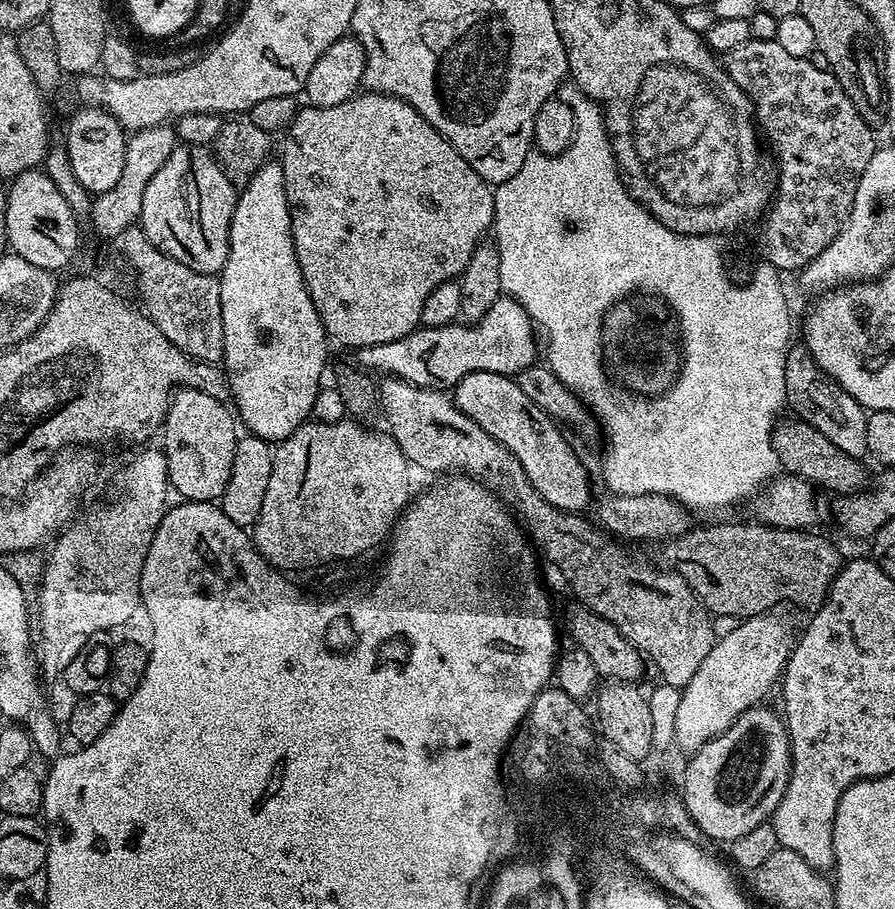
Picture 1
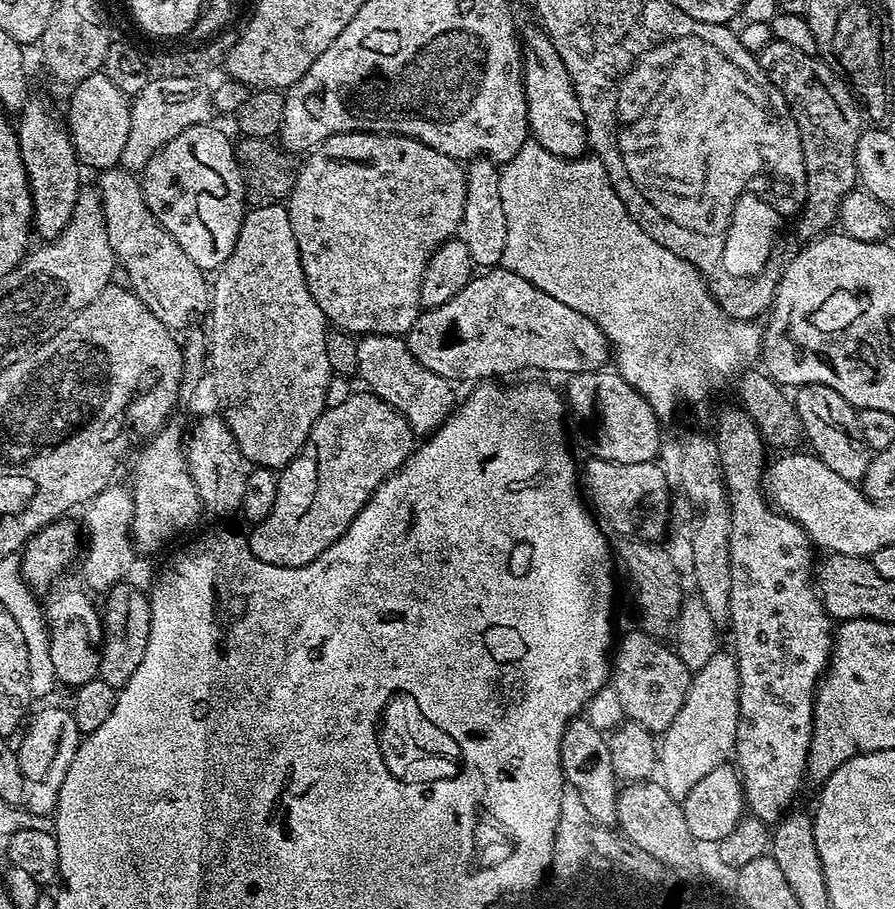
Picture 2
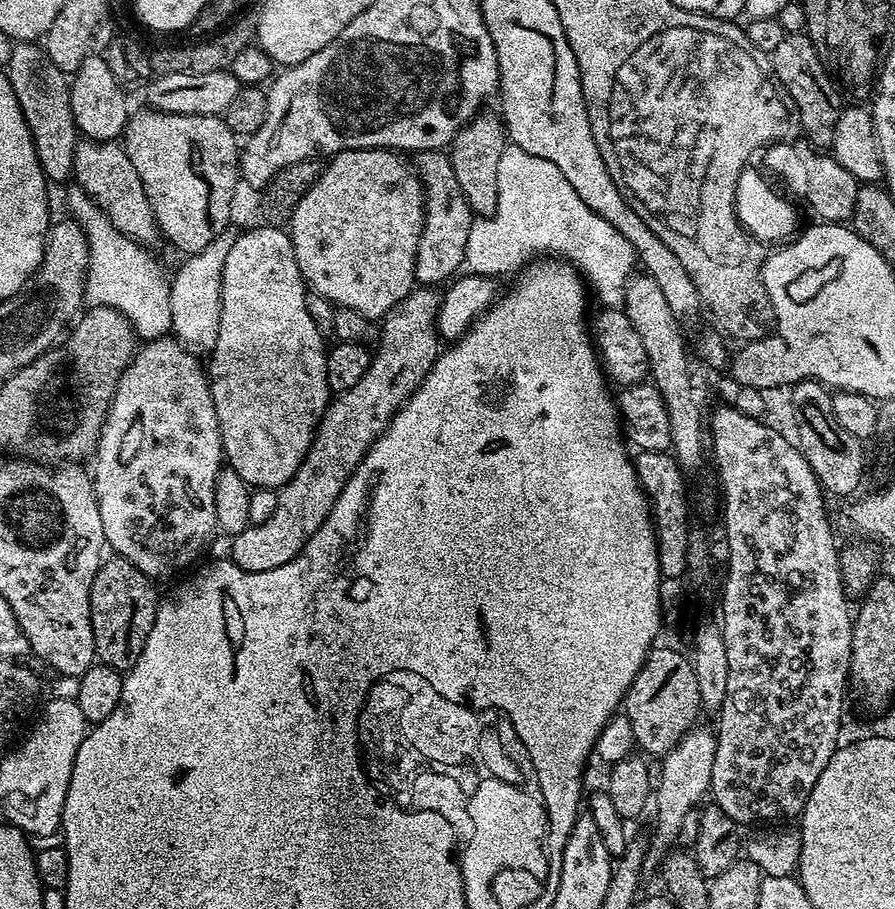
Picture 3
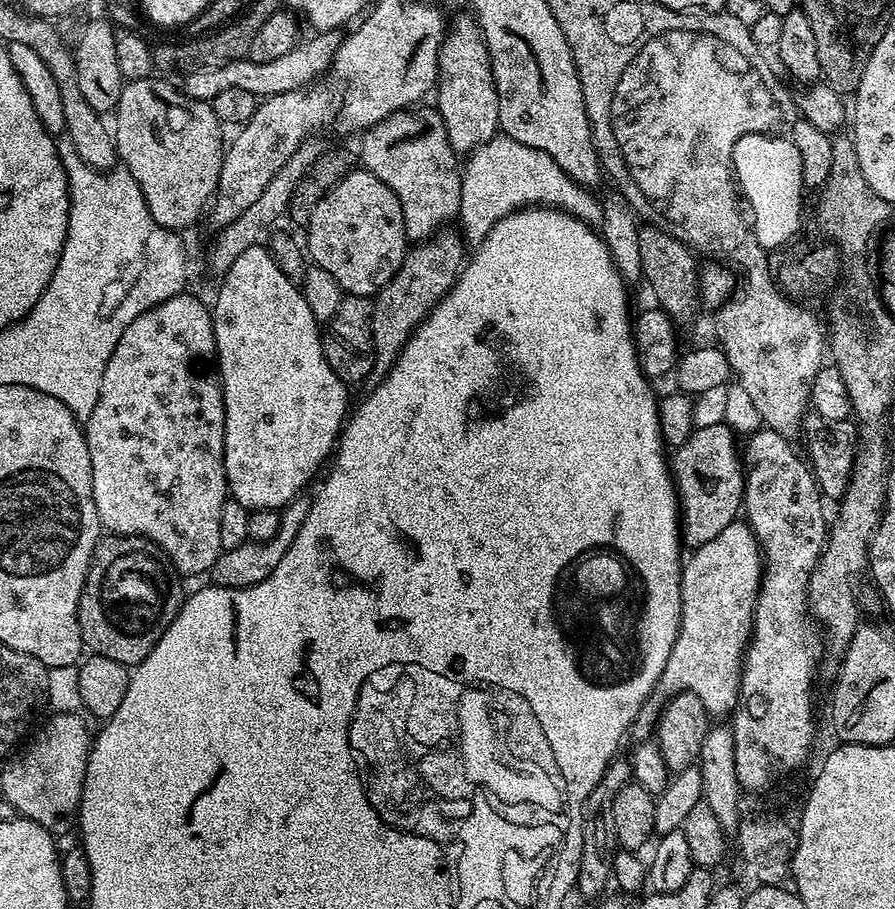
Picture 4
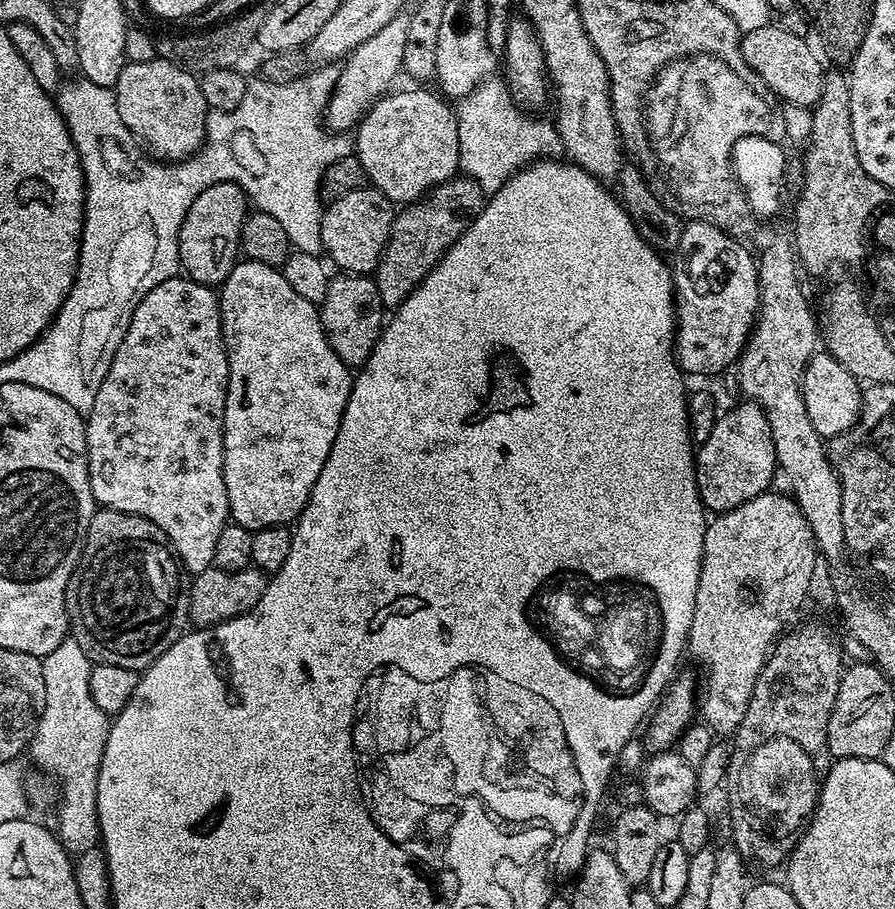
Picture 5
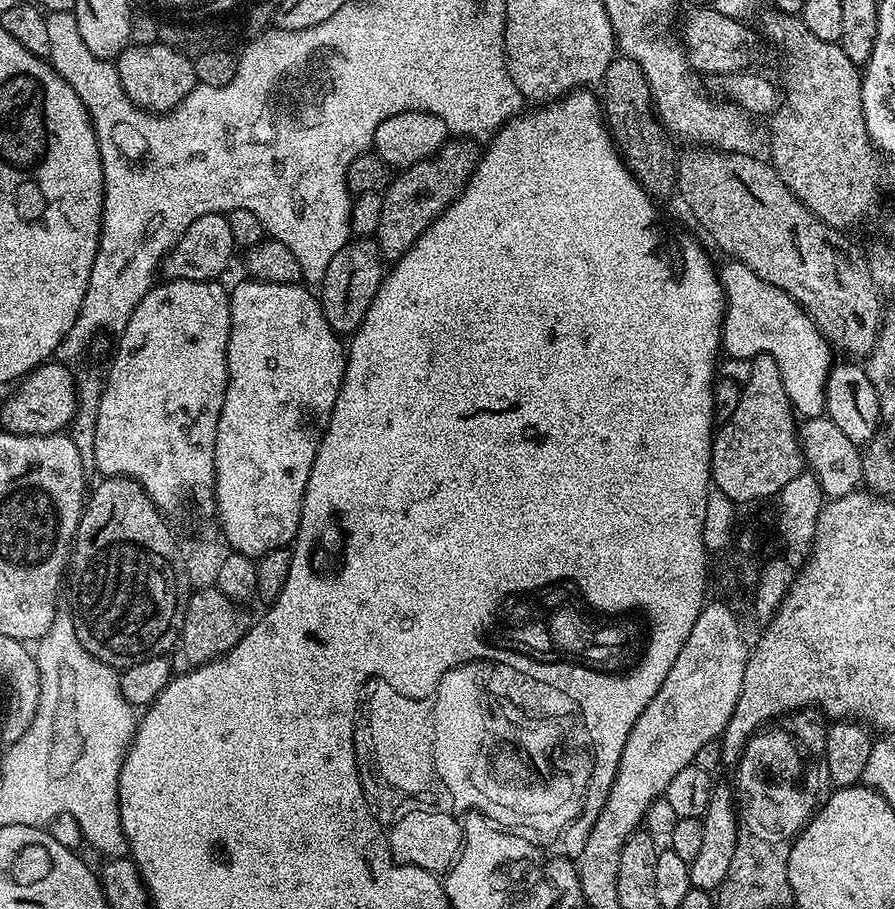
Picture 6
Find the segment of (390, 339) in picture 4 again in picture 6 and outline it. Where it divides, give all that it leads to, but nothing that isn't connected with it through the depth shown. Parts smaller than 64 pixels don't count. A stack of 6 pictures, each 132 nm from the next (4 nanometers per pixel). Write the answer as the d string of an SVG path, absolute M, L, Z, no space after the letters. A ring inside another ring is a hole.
M452 138L440 147L431 160L423 160L397 171L389 179L388 188L382 193L382 218L378 218L378 230L374 237L385 261L395 262L404 256L416 239L460 197L481 155L477 141Z

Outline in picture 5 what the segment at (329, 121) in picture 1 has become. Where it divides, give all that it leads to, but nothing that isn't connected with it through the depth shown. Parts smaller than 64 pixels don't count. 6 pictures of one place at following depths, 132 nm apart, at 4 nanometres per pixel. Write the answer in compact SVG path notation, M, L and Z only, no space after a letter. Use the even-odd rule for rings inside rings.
M365 186L358 190L350 190L350 194L342 194L342 198L332 200L321 211L322 249L328 252L327 259L337 264L344 274L372 274L376 264L388 244L388 236L392 233L392 217L394 205L374 187Z

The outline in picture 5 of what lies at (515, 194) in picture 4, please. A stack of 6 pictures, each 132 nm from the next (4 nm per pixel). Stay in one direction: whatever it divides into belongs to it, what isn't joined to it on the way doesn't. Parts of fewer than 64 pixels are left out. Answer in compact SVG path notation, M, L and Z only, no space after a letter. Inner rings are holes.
M489 78L483 84L479 84L470 95L459 97L454 108L458 122L460 172L468 179L476 180L480 189L486 194L497 192L514 173L522 168L527 168L534 160L560 158L565 155L562 138L559 136L555 123L543 124L542 121L532 117L535 115L521 110L513 100L512 90L507 83L503 79L496 79Z

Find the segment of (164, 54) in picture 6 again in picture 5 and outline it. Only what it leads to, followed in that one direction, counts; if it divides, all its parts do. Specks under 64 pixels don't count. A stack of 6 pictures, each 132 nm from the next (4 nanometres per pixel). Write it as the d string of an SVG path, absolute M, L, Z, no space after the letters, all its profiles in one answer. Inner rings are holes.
M159 58L150 62L125 63L122 74L118 74L115 89L118 102L118 114L122 114L122 122L132 131L132 135L155 159L161 162L187 160L195 156L204 143L204 124L210 111L208 103L202 98L200 81L193 73L179 68L169 60Z

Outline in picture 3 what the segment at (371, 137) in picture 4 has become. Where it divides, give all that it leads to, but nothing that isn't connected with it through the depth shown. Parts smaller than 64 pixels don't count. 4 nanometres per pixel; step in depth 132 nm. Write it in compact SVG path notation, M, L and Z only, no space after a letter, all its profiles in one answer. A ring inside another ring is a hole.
M423 151L415 160L414 171L422 185L424 205L424 225L416 255L416 279L424 286L440 286L461 271L459 268L464 264L466 238L470 238L474 213L462 194L462 186L458 186L458 178L454 178L454 166L447 151Z

